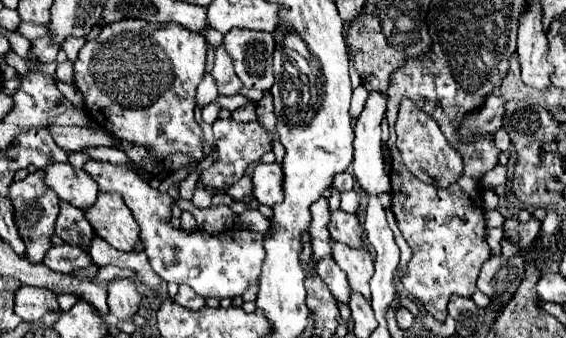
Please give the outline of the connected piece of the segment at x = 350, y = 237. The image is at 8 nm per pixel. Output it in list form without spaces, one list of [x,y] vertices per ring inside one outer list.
[[[341,209],[331,211],[331,219],[327,223],[327,229],[335,241],[343,241],[343,243],[355,245],[355,247],[365,247],[363,229],[359,227],[359,221],[353,213],[345,213]]]

